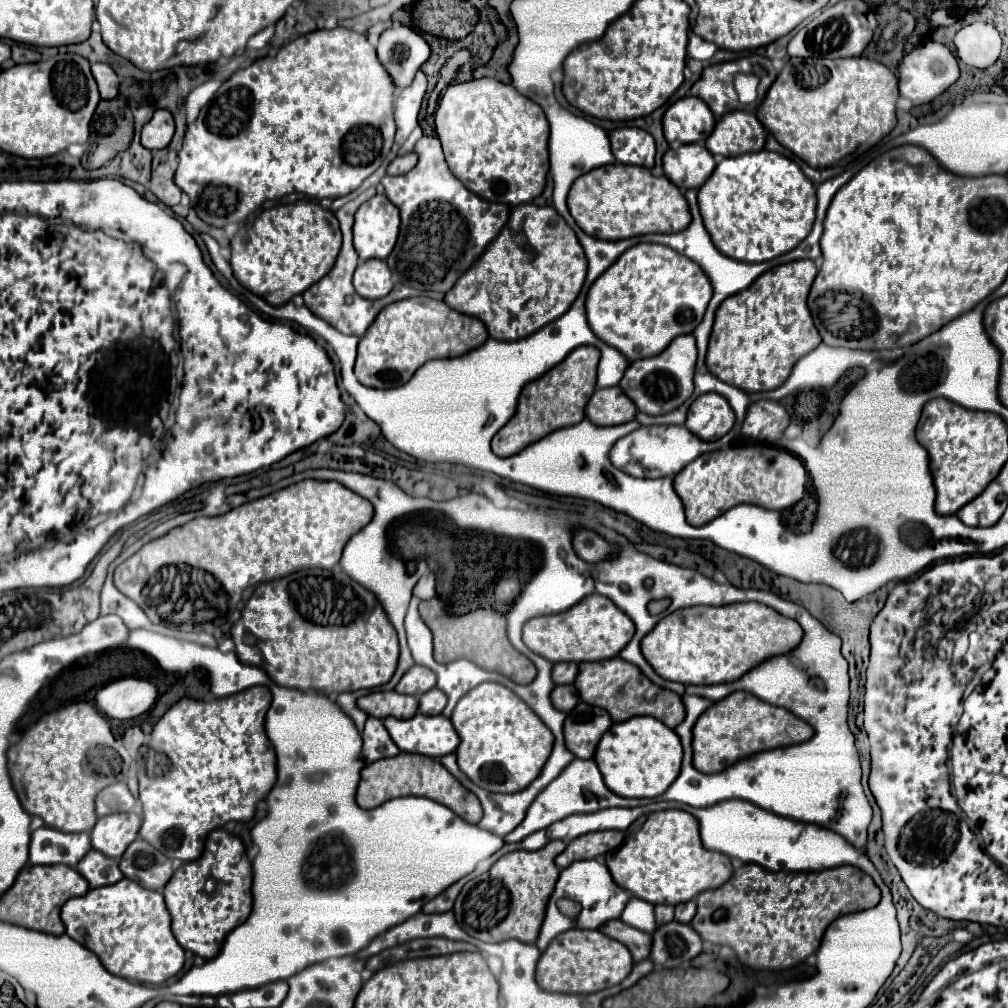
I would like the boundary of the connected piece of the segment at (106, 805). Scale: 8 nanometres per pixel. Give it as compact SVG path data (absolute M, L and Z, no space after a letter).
M115 782L107 788L103 788L97 794L95 806L97 806L97 816L105 814L115 814L115 812L129 812L135 806L135 798L131 796L129 788L125 782Z

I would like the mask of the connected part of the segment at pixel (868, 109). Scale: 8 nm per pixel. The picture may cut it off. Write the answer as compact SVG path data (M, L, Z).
M787 58L783 70L777 74L771 84L765 100L757 110L757 118L761 124L777 138L777 142L789 148L797 158L807 162L811 168L827 168L843 156L851 154L859 144L877 144L883 136L887 136L897 118L895 118L895 102L897 102L897 76L889 72L881 62L869 58Z

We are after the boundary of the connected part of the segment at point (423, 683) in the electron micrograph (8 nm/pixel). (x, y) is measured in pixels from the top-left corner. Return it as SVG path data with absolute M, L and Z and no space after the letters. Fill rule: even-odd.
M413 666L405 672L405 676L399 680L397 684L397 692L399 694L409 694L413 698L423 696L427 690L431 690L435 686L435 672L425 668L425 666Z

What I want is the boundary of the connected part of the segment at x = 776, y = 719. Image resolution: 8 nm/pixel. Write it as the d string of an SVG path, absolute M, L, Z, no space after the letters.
M733 692L723 700L711 704L693 726L693 766L699 772L713 774L729 768L737 760L755 752L773 750L779 746L791 746L805 742L813 736L813 728L787 712L785 708L771 706L749 692Z

